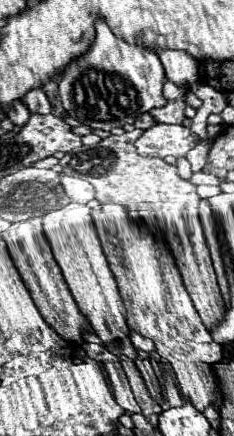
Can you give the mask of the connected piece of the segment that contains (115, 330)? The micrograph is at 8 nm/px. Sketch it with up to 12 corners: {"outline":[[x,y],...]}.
{"outline":[[90,207],[44,215],[70,293],[114,355],[136,359]]}

